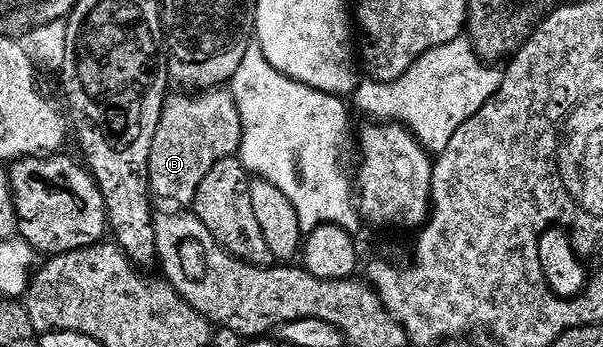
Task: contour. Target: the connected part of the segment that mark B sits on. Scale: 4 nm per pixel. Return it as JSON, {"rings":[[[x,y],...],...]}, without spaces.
{"rings":[[[210,88],[195,94],[195,98],[170,97],[161,113],[159,128],[155,132],[155,140],[151,144],[149,157],[149,189],[154,199],[162,198],[165,202],[174,202],[174,207],[192,207],[195,196],[199,192],[199,184],[203,184],[207,172],[219,164],[219,160],[232,158],[241,149],[241,117],[233,95],[225,88]]]}

